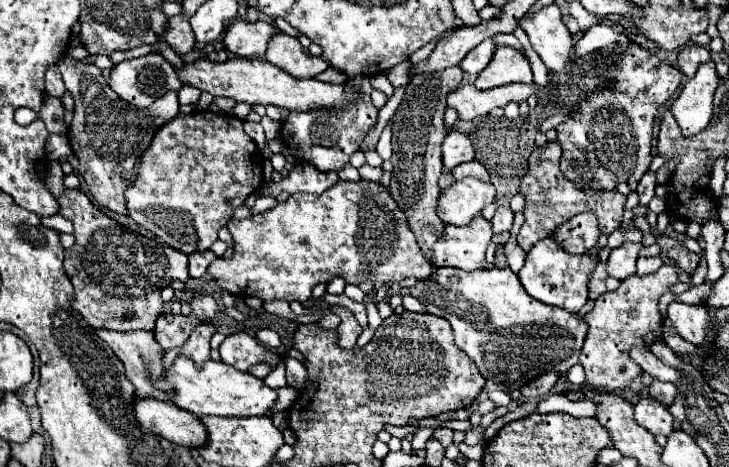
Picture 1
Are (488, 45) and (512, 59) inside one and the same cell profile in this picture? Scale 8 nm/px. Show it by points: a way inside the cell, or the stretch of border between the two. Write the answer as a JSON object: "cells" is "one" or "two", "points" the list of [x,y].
{"cells":"two","points":[[473,79],[476,78],[489,65],[489,62],[491,62],[491,60],[493,59],[497,46]]}

